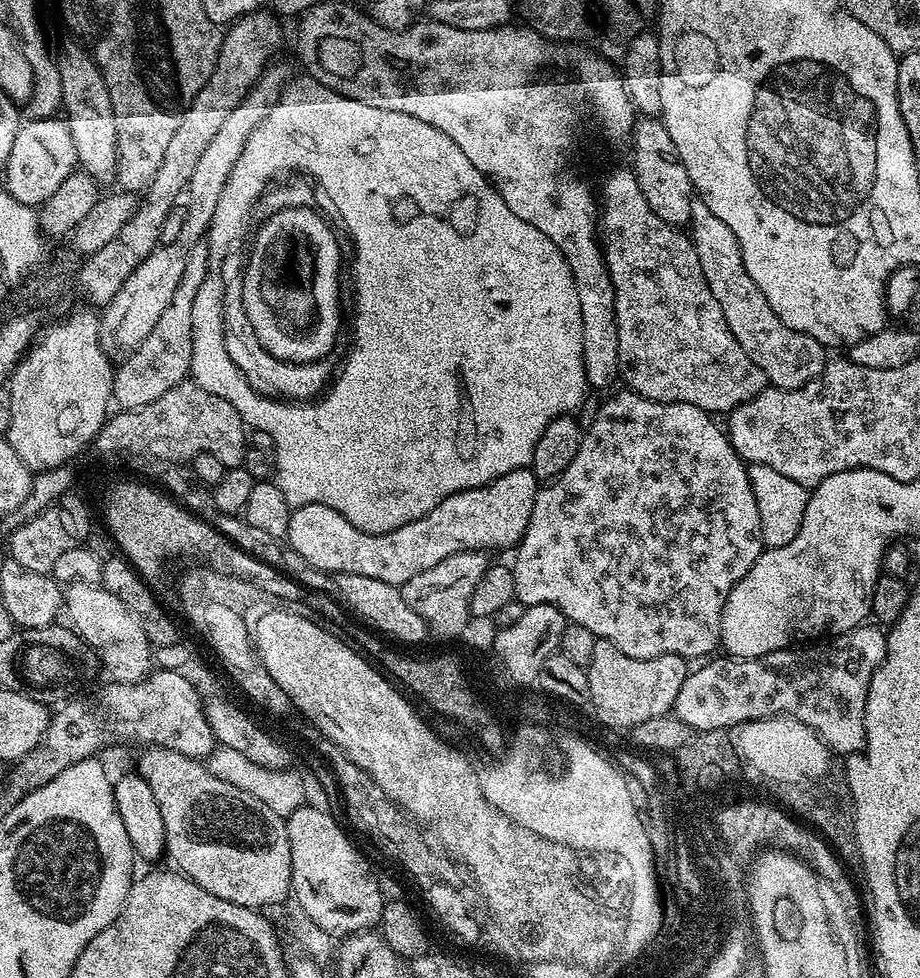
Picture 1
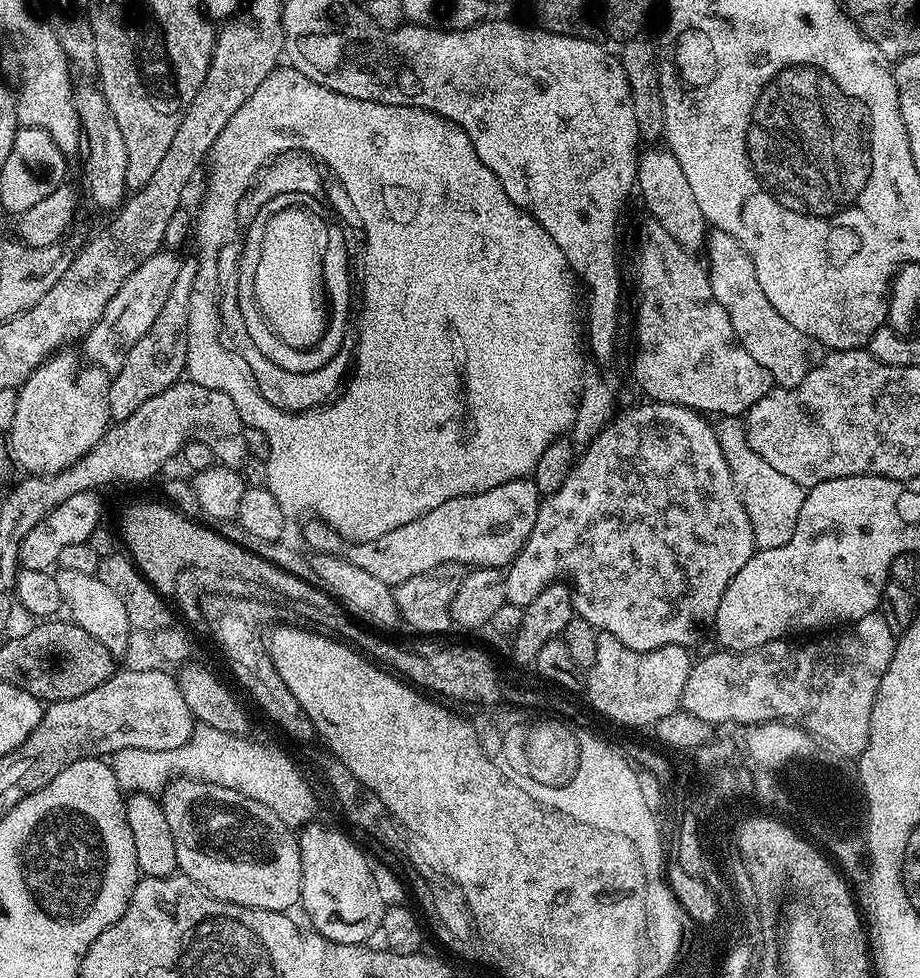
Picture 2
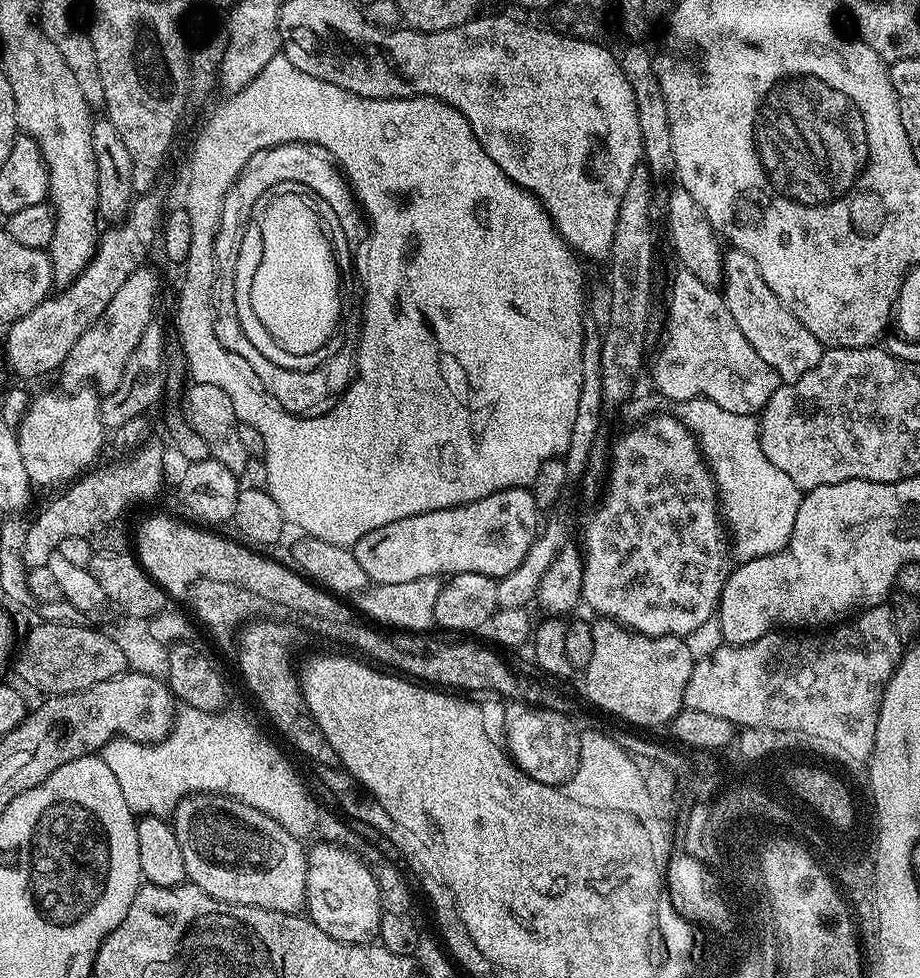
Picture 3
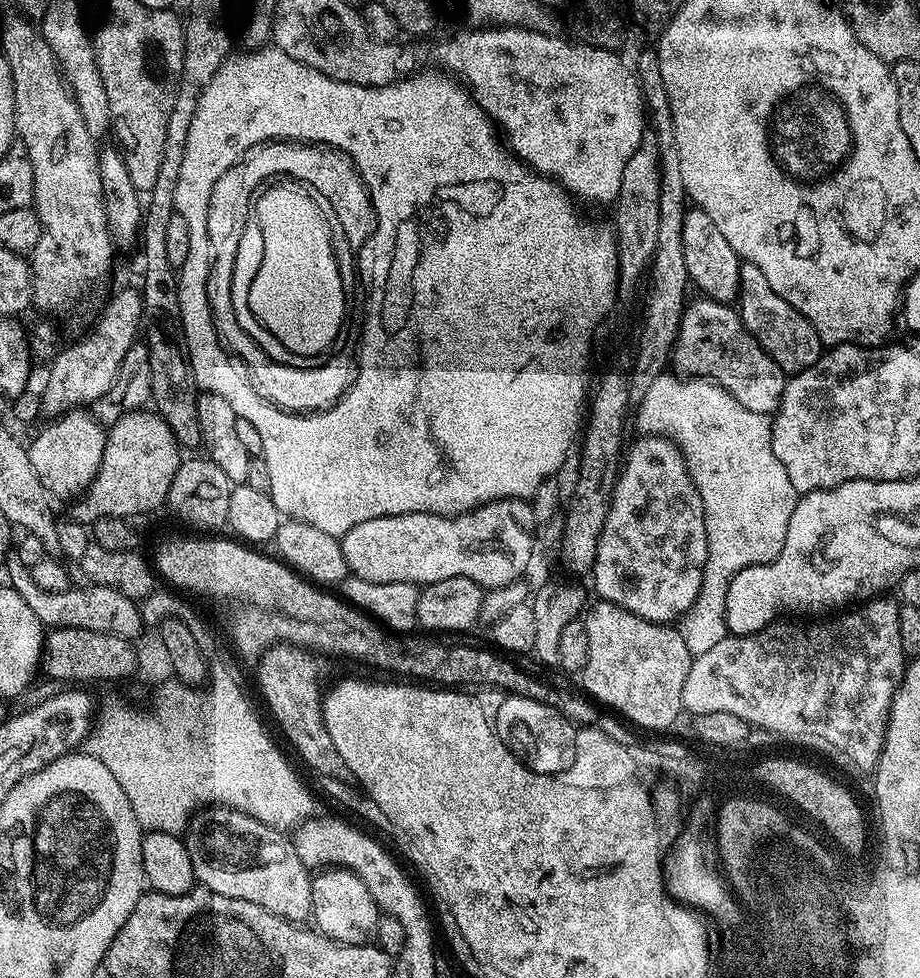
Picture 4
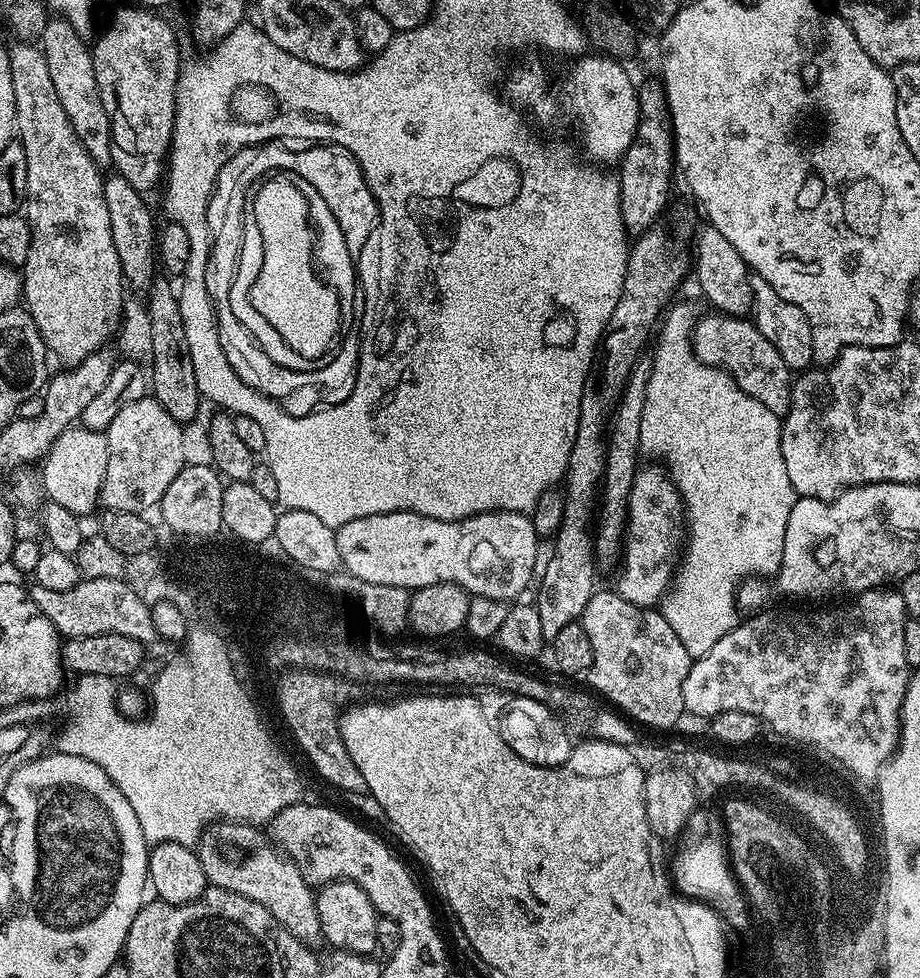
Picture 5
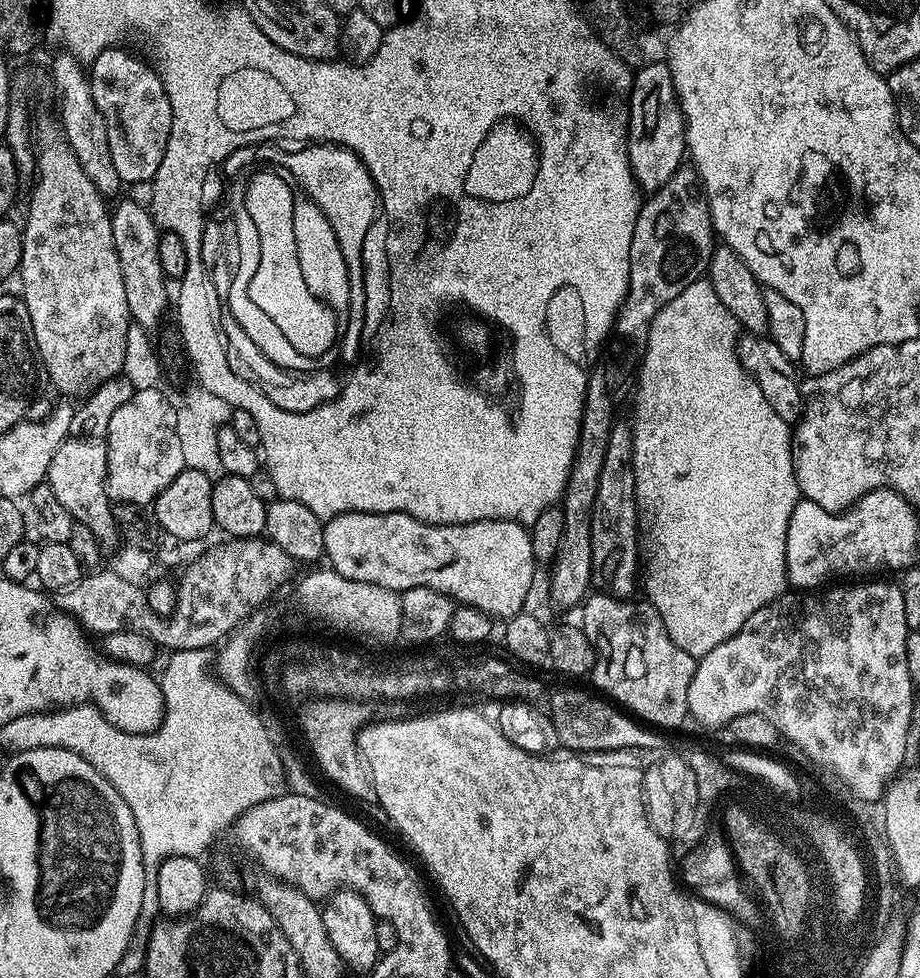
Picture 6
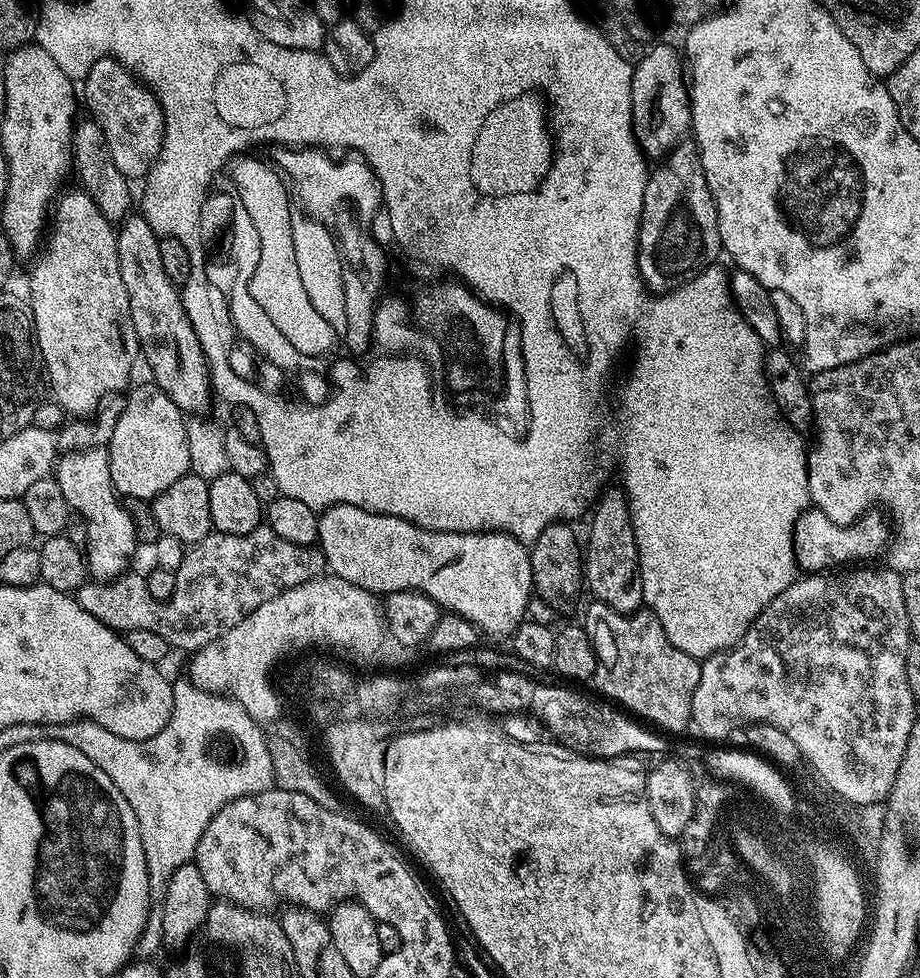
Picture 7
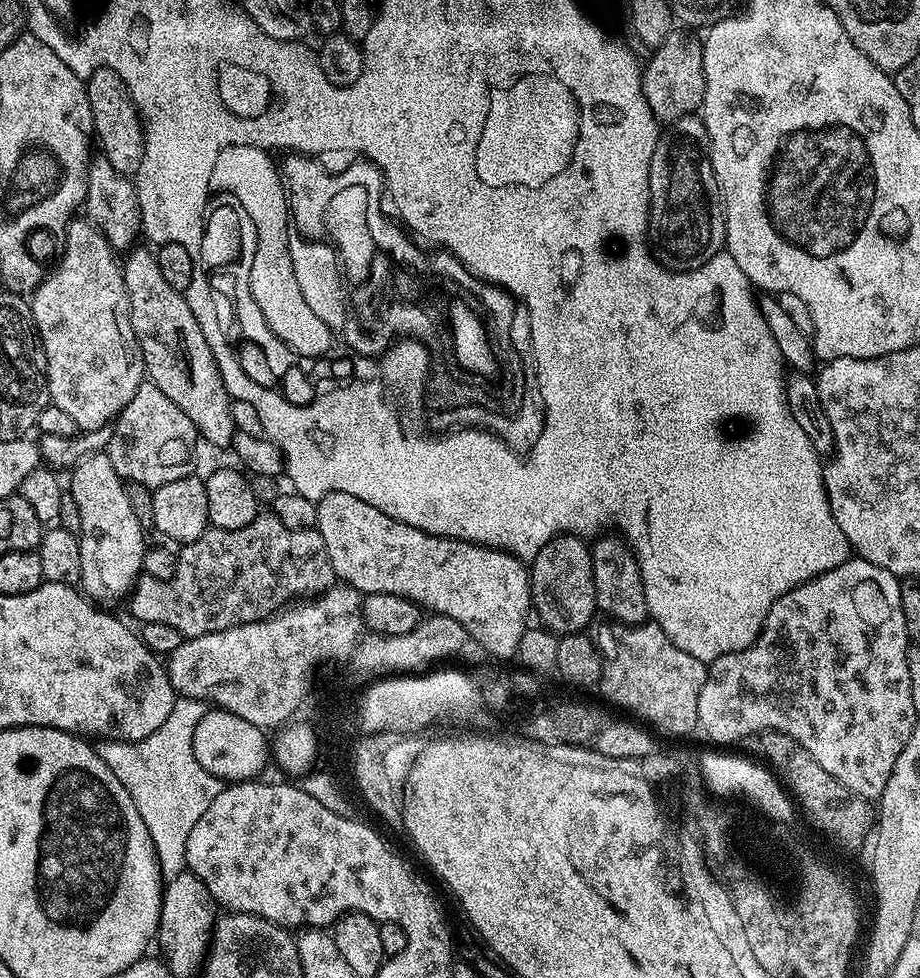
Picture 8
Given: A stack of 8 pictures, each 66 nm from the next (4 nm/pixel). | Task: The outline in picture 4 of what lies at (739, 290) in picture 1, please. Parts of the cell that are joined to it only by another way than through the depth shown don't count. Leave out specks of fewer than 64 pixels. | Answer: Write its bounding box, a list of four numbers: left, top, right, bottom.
[738,262,822,374]

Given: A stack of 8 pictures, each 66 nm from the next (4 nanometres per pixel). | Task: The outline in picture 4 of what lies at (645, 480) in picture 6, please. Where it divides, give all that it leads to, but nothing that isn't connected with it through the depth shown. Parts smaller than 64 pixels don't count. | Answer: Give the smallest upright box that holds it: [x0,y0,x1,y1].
[638,374,798,657]

